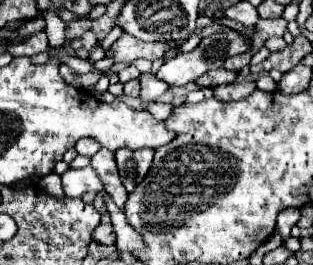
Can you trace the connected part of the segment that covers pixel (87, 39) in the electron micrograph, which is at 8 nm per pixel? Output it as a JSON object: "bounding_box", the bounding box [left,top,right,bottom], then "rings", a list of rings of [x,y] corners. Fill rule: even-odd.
{"bounding_box":[70,31,96,51],"rings":[[[86,31],[80,39],[72,41],[70,47],[72,47],[74,51],[76,51],[76,49],[82,49],[82,47],[84,47],[84,49],[92,49],[92,47],[94,47],[94,41],[96,41],[96,39],[94,39],[94,33],[92,33],[92,31]]]}

